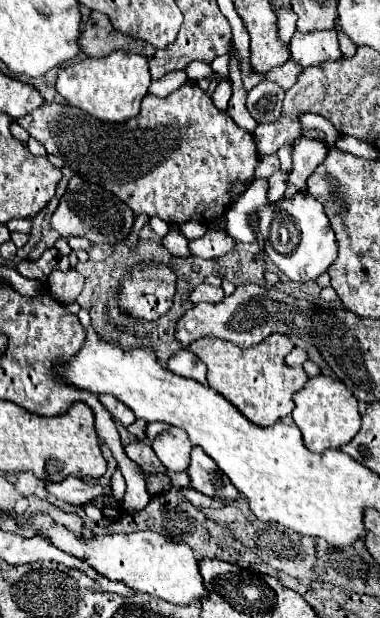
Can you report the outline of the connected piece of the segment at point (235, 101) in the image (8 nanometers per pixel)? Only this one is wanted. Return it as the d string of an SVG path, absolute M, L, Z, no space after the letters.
M231 48L231 82L233 82L233 96L229 100L227 114L235 120L237 126L241 126L247 132L253 132L257 128L257 122L249 116L245 108L245 88L241 84L241 72L239 72L239 54Z

